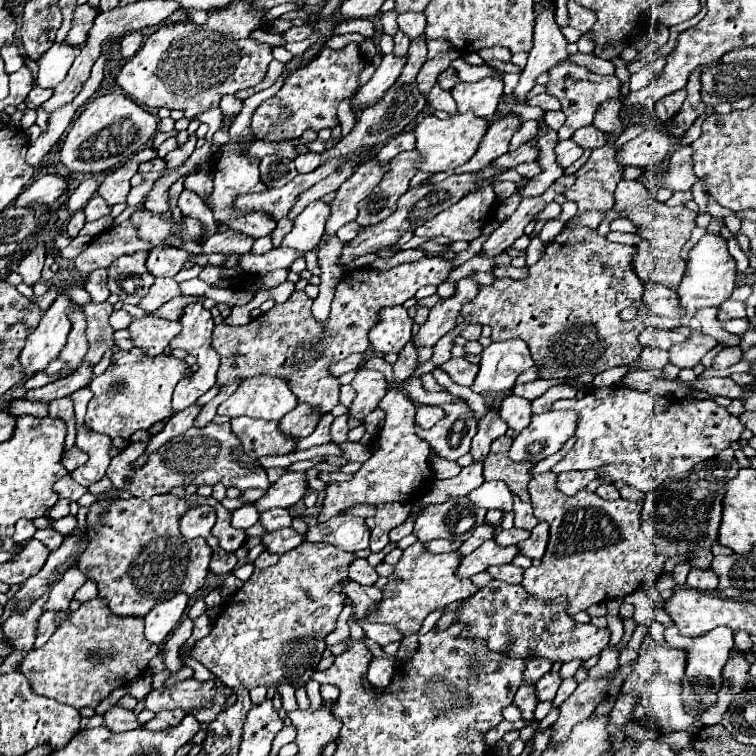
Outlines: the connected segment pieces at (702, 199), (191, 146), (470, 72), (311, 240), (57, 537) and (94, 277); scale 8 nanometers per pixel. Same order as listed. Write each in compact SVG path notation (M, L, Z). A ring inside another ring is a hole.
M699 180L699 182L691 188L691 192L693 192L695 202L699 204L699 210L701 210L701 212L705 212L705 204L707 204L707 190L705 190L705 186L703 186L703 180Z
M193 134L193 136L189 136L189 142L187 142L187 144L175 148L173 152L169 152L169 154L165 156L167 168L177 168L177 166L185 164L185 160L187 160L187 158L193 154L193 150L195 150L195 142L197 142L197 138L195 138L195 134Z
M462 57L455 59L451 66L454 67L459 75L459 78L463 79L464 82L476 82L485 77L503 78L503 74L497 74L495 70L492 71L487 65L481 66L470 66L467 64Z
M317 200L311 202L297 218L293 224L293 230L283 238L281 246L283 248L293 248L297 252L297 258L303 258L309 250L317 248L321 242L325 222L329 214L329 204Z
M37 530L33 538L37 538L37 540L41 540L43 544L47 544L47 548L49 548L49 552L53 552L53 550L57 550L57 548L61 546L61 542L63 542L63 536L61 536L59 532L55 532L55 530Z
M95 270L95 272L91 272L87 276L83 288L91 294L93 302L107 300L107 296L109 296L109 290L107 290L107 270Z

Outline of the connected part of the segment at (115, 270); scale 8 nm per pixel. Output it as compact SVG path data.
M147 250L125 254L109 266L109 290L111 294L117 294L121 302L137 304L155 282L155 276L145 268L147 256Z

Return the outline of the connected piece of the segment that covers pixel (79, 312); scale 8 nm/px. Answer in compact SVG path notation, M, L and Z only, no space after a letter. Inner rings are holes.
M71 304L67 308L67 318L71 320L71 332L69 332L69 342L61 352L61 360L67 366L79 366L83 356L87 354L89 342L85 338L85 314L79 304Z

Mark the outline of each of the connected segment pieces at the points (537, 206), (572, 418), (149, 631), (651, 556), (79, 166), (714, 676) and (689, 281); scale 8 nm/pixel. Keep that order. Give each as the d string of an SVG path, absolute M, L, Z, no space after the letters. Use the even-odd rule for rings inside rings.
M561 176L547 188L547 192L543 196L523 198L521 204L517 206L517 210L483 244L483 254L487 258L493 258L493 256L505 252L507 248L511 248L511 244L519 236L523 236L523 228L533 220L533 216L537 216L549 202L553 202L553 198L557 194L563 194L565 190L569 190L573 186L573 182L575 182L575 176Z
M547 410L531 418L531 424L519 432L511 446L511 460L539 462L555 452L575 434L579 414L575 410Z
M177 594L175 598L157 604L147 616L145 616L145 638L151 644L163 644L167 636L179 626L181 616L187 608L187 594Z
M553 472L533 476L529 494L535 518L551 526L547 552L541 564L537 568L527 568L523 574L523 588L531 596L543 602L553 602L563 596L567 614L577 614L593 604L625 598L645 580L655 580L663 574L667 556L657 554L655 544L649 542L641 530L639 512L643 502L623 498L609 502L585 488L575 496L565 496L557 490L557 474Z
M111 92L105 96L97 96L93 102L85 106L81 116L73 122L69 134L65 136L59 158L75 174L97 174L107 172L123 162L127 162L133 154L145 148L153 134L157 132L157 118L127 98L123 92Z
M719 626L699 638L691 638L685 646L687 650L687 670L683 676L683 696L685 696L685 712L699 718L707 708L717 702L717 692L723 686L723 666L729 660L729 652L733 648L733 630L727 626Z
M705 234L699 244L689 252L689 264L687 264L687 274L681 280L681 286L677 290L681 304L687 308L687 314L681 319L682 327L689 327L689 321L699 308L707 306L721 306L725 302L733 288L735 288L735 278L737 278L737 264L735 258L727 250L727 240L721 234Z

